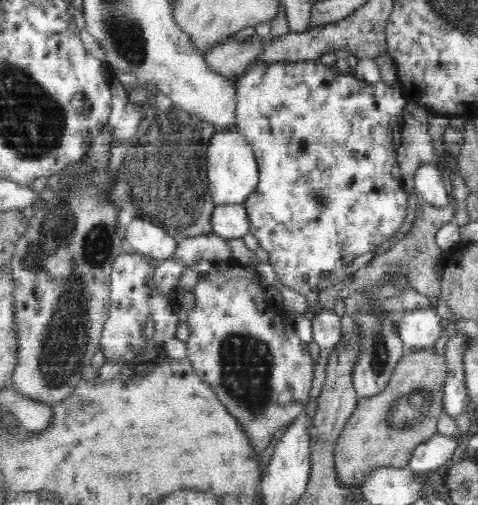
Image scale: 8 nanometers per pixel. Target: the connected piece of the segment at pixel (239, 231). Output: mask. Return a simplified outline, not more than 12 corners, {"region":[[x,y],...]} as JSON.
{"region":[[244,204],[217,205],[212,232],[224,238],[248,233]]}

